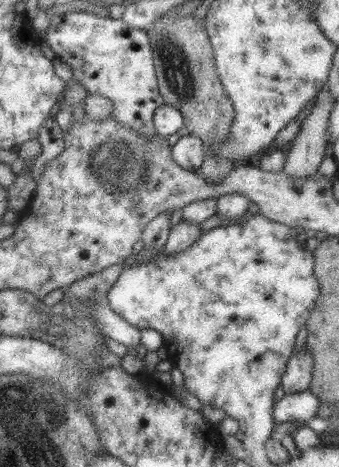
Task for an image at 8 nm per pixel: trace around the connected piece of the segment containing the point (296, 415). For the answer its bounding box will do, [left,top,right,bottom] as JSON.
[273,389,320,423]

